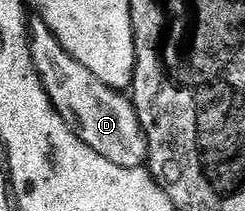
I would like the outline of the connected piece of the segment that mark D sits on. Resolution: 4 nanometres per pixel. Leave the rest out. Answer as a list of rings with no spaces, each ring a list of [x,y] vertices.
[[[40,17],[30,18],[28,24],[29,48],[33,64],[37,70],[37,76],[43,81],[43,89],[53,108],[65,119],[71,120],[78,137],[91,149],[95,149],[95,153],[99,153],[99,157],[107,157],[107,161],[111,161],[111,165],[142,166],[148,160],[149,146],[145,140],[143,129],[139,125],[139,117],[133,108],[132,98],[128,94],[116,91],[114,87],[103,85],[99,81],[99,77],[95,77],[95,73],[91,73],[91,69],[87,69],[87,65],[75,61],[75,57],[71,57],[71,53],[67,53],[67,49],[63,49],[63,45],[55,37],[55,33]]]

